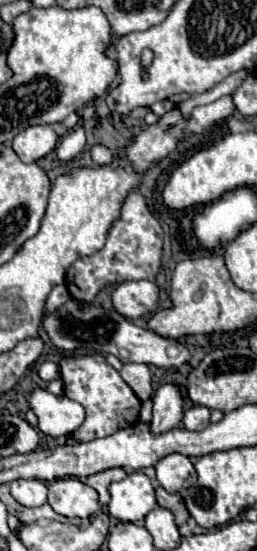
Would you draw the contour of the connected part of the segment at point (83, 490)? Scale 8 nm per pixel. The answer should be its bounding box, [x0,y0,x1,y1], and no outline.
[49,478,101,518]

